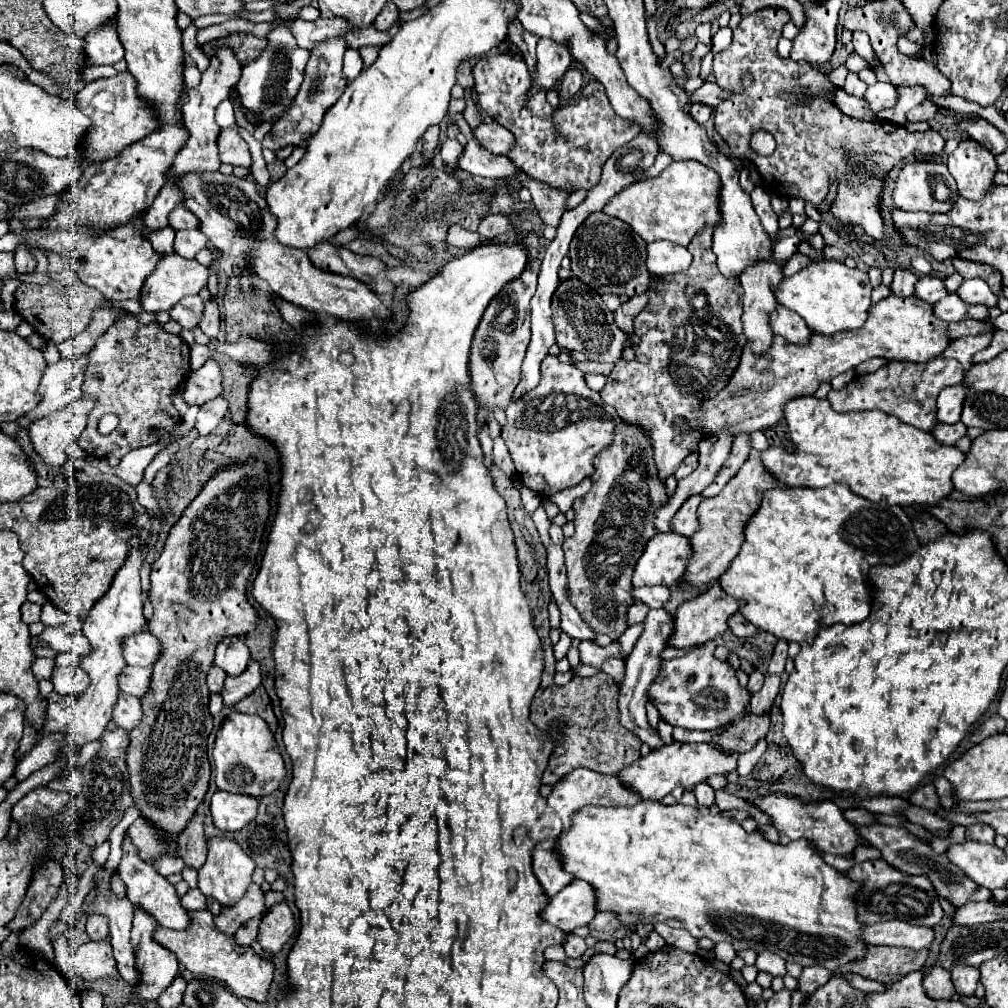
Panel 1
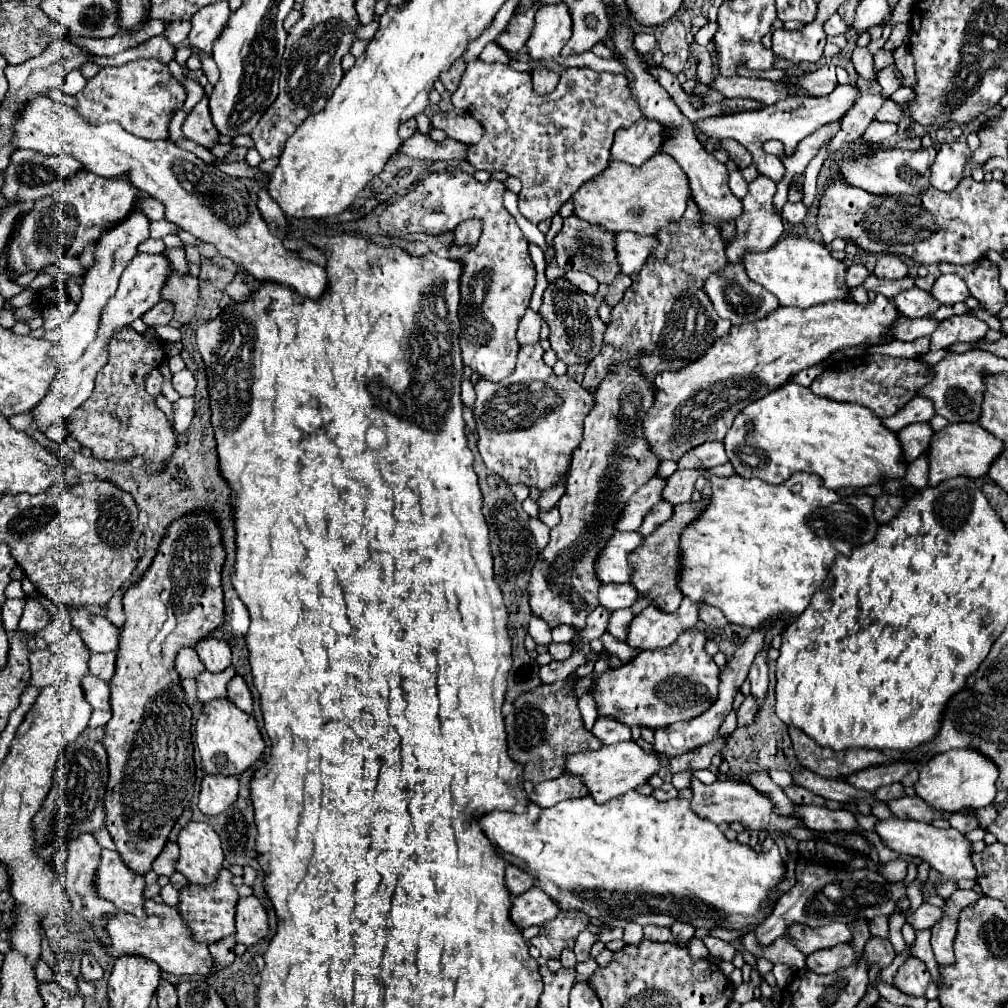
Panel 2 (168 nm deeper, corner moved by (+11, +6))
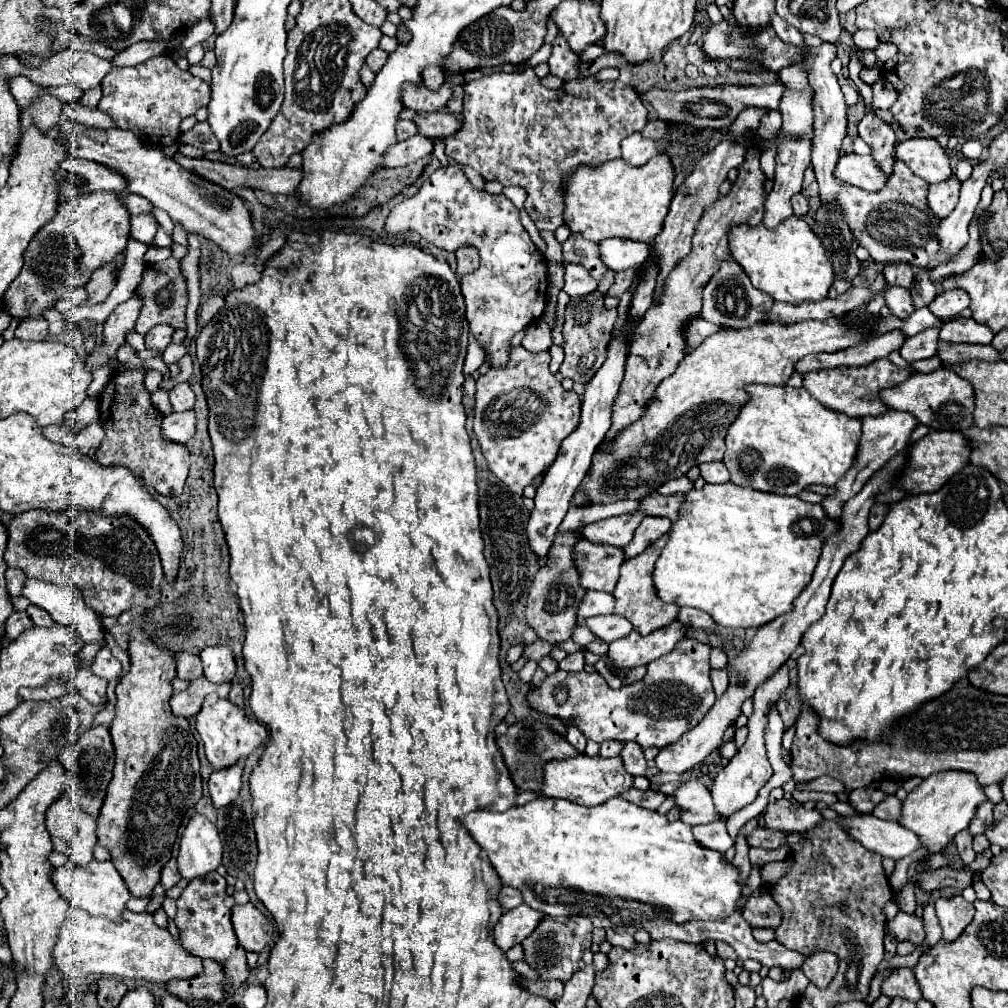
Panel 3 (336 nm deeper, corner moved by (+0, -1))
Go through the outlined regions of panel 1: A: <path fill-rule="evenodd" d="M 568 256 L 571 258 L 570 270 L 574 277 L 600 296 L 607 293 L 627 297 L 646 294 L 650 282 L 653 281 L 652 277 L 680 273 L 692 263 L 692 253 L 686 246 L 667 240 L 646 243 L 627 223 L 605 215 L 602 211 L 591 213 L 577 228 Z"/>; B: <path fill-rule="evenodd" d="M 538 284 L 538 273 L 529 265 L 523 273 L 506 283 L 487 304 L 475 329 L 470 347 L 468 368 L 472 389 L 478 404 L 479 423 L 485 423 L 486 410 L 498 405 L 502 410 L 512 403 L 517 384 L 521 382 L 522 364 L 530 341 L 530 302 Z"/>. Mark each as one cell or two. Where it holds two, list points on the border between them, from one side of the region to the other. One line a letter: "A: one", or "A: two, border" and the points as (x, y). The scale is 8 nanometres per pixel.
A: two, border (647, 243), (645, 245), (646, 254), (643, 262), (646, 270), (652, 276)
B: one

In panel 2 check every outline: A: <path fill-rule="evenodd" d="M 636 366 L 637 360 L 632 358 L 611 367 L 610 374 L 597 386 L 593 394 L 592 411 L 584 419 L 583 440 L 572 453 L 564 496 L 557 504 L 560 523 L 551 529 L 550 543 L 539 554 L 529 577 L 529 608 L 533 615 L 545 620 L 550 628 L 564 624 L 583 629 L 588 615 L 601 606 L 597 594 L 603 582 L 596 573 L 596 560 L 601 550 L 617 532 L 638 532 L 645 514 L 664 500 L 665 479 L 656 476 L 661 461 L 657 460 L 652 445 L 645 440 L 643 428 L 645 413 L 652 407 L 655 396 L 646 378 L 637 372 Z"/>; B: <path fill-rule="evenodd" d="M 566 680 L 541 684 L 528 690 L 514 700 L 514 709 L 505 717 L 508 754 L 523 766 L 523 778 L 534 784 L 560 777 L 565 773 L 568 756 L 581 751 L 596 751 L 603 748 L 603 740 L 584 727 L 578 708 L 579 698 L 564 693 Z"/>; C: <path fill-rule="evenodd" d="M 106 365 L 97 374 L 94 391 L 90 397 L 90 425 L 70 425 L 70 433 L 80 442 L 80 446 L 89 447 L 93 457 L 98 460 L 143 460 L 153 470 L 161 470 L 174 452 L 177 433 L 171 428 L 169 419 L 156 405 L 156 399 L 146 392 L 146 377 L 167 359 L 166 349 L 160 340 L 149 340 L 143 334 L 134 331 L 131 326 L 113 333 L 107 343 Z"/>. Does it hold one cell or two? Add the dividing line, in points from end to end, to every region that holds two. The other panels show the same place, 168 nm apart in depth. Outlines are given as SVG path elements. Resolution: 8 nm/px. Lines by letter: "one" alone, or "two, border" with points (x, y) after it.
A: two, border (655, 475), (633, 493), (620, 511), (615, 522), (617, 531)
B: one
C: one

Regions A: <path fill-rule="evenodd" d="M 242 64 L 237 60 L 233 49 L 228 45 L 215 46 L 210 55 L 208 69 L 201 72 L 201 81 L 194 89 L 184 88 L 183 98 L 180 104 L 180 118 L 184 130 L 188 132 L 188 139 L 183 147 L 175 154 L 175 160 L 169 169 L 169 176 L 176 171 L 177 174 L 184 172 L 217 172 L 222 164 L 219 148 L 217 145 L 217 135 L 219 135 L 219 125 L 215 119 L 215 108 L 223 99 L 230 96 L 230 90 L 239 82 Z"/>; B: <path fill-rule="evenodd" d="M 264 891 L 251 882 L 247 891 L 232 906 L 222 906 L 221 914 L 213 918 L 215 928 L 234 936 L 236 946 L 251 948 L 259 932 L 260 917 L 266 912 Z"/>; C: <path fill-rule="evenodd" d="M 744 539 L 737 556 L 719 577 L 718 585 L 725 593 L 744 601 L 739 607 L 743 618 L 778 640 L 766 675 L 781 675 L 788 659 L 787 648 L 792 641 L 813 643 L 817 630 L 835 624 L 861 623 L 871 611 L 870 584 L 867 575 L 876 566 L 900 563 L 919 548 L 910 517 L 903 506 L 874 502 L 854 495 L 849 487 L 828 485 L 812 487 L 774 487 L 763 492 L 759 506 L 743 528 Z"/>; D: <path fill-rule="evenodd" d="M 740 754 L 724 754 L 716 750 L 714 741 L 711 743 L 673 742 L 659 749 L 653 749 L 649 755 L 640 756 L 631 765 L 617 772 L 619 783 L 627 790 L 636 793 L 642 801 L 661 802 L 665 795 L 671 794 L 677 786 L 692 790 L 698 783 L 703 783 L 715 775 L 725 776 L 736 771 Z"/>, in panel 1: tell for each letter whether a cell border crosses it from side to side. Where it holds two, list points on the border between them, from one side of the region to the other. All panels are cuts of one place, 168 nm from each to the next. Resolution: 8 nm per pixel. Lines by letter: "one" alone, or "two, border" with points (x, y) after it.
A: one
B: two, border (261, 915), (259, 914), (247, 920), (234, 933), (234, 936)
C: one
D: one

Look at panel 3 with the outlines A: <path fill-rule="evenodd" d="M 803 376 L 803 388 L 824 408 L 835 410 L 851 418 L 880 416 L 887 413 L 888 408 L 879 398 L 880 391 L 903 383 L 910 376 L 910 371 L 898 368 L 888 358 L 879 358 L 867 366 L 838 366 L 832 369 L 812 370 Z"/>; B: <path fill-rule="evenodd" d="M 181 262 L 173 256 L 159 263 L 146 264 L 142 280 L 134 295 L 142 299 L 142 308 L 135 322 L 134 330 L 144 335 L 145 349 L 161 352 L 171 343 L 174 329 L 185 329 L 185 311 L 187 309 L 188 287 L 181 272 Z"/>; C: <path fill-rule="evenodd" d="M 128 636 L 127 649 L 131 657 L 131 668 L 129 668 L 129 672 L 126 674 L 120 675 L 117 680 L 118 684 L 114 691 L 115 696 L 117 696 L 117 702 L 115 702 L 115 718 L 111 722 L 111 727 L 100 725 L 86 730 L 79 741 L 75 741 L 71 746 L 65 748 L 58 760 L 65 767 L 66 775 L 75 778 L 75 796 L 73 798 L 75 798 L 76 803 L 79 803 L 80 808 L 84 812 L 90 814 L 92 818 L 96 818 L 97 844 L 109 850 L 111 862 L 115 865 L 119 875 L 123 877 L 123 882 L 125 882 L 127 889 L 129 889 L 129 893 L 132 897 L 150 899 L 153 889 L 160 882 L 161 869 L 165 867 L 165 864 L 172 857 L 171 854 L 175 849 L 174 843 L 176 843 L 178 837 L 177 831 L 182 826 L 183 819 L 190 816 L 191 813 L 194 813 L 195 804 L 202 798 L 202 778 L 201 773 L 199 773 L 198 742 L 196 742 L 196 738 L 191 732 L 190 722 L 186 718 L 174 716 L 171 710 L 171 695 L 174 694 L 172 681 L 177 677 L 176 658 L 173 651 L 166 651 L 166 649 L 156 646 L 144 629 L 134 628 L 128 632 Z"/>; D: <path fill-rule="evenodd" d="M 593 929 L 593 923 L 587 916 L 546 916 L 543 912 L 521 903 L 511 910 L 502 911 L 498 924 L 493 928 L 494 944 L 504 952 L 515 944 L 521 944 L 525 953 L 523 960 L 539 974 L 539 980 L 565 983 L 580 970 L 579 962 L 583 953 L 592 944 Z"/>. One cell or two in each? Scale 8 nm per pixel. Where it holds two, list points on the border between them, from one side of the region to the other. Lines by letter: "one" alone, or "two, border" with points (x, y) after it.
A: one
B: two, border (173, 329), (167, 323), (157, 324), (144, 335)
C: two, border (109, 727), (114, 763), (112, 776), (107, 785), (102, 806), (98, 810), (96, 817)
D: two, border (544, 915), (537, 926), (521, 943)

